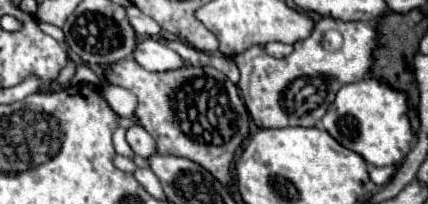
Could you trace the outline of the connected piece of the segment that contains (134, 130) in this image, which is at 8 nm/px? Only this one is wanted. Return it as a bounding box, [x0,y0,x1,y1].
[127,125,155,157]

